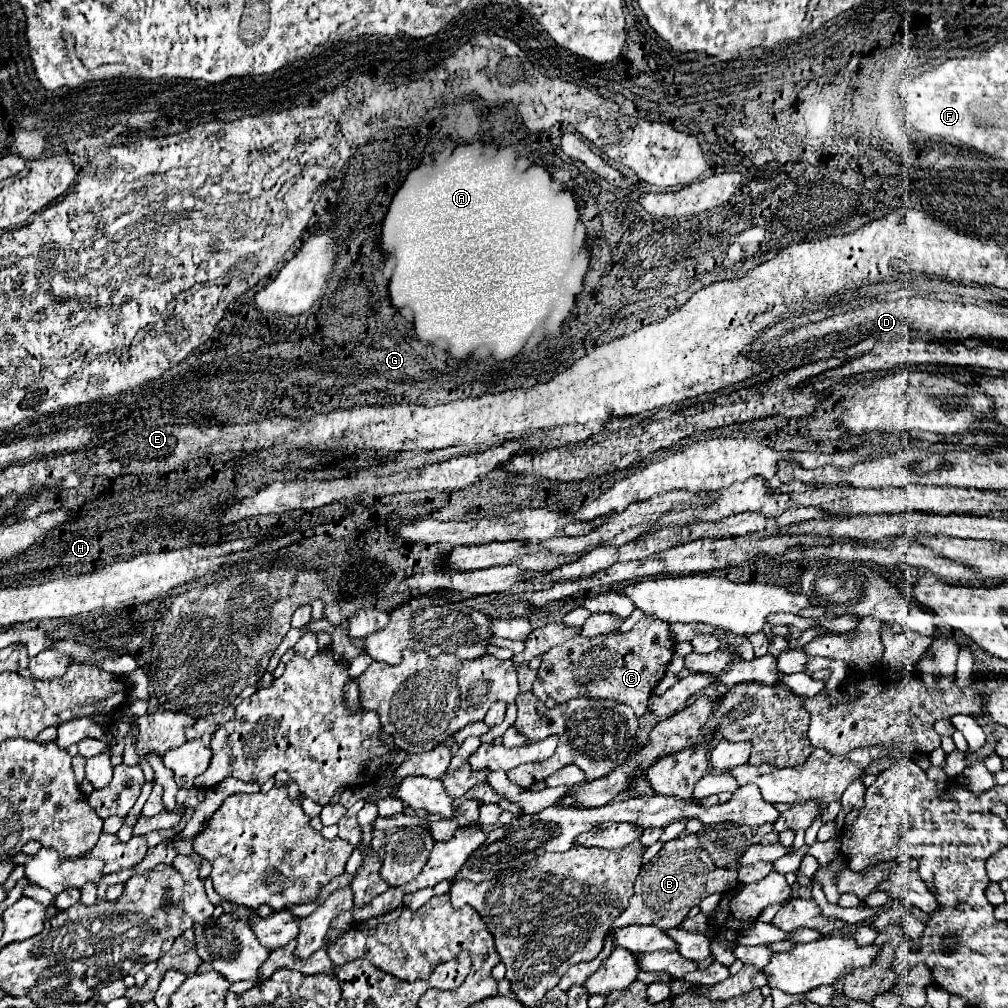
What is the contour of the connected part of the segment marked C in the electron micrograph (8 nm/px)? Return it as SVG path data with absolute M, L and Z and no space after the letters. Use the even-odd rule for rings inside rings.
M648 615L626 633L610 633L590 639L578 635L542 655L532 691L546 707L554 707L576 697L612 699L630 705L634 713L642 717L654 685L666 673L674 653L672 649L674 641L670 637L670 625L658 619L648 619Z

